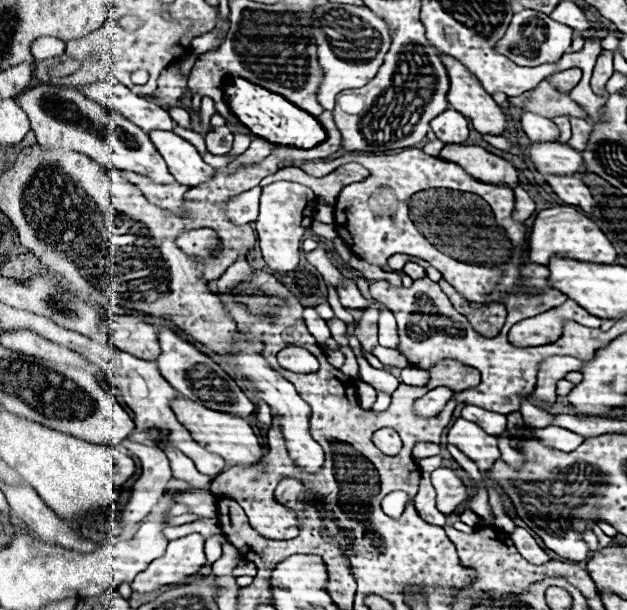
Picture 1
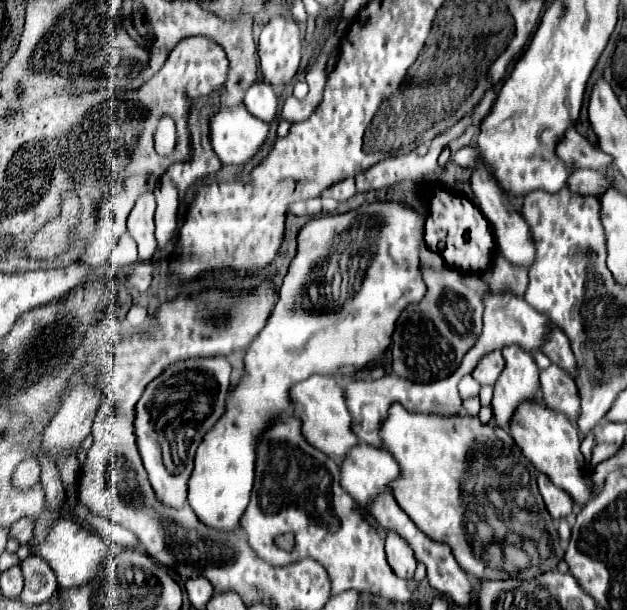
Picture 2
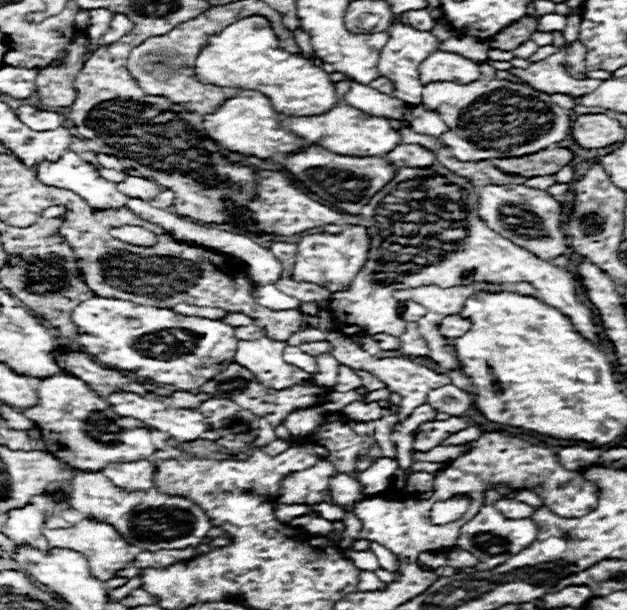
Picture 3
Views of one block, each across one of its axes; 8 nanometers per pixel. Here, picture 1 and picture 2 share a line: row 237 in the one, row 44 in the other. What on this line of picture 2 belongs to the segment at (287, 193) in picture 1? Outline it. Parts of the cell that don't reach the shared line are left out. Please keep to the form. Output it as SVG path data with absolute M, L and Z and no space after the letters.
M288 18L270 20L258 38L258 62L264 82L286 84L294 78L302 52L302 30Z

